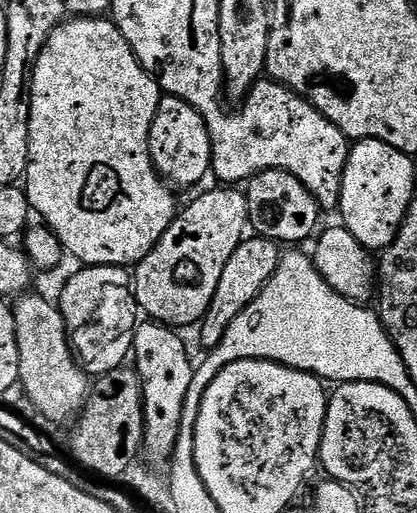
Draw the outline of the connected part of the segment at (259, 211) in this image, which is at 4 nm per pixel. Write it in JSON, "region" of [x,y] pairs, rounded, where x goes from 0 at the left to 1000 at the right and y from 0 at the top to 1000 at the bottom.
{"region":[[[640,329],[609,339],[590,355],[590,382],[595,437],[612,460],[635,462],[681,481],[710,481],[717,480],[710,478],[717,470],[729,470],[748,452],[760,452],[758,437],[772,421],[770,404],[753,380],[743,380],[724,349],[705,349],[695,333]]]}

